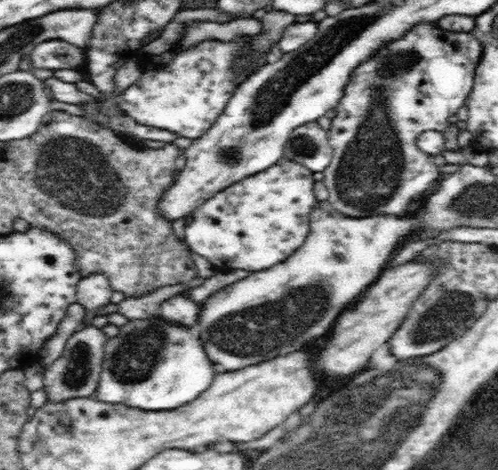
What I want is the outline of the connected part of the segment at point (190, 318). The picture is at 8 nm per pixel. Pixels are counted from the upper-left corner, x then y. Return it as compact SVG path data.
M182 291L163 301L158 307L156 315L157 317L166 319L166 321L191 327L198 322L198 316L200 316L200 303L195 302L188 295L188 291Z

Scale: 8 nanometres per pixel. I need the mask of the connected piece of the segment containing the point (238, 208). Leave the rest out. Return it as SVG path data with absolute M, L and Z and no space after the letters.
M284 156L274 163L272 167L267 168L265 171L257 172L252 176L246 177L244 180L239 180L234 184L228 186L228 188L221 189L214 196L211 196L206 200L202 207L198 208L197 211L192 212L190 216L186 219L185 223L185 243L193 252L208 258L220 272L226 272L226 270L248 270L248 272L258 272L261 270L268 270L268 268L273 267L275 264L281 263L286 260L291 254L294 254L298 248L304 244L306 237L309 235L309 224L310 224L310 212L316 206L316 197L312 188L314 188L314 178L312 177L313 172L306 168L303 164L298 164L297 162L286 159Z

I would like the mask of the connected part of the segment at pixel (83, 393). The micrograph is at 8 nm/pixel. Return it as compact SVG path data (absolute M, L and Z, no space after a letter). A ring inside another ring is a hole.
M92 325L74 332L68 338L62 356L44 368L43 388L50 402L62 403L73 398L86 399L96 394L101 372L104 370L102 363L106 358L106 344L108 337L102 329Z

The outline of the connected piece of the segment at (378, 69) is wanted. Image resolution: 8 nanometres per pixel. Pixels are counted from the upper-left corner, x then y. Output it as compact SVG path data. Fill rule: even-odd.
M418 21L402 37L382 43L352 69L343 96L335 106L336 116L327 130L332 155L328 168L323 170L322 182L329 192L331 208L355 219L384 212L402 216L416 205L416 200L410 200L412 196L424 196L428 189L437 187L444 174L440 174L434 155L418 148L417 138L425 130L444 132L450 126L450 116L456 115L472 93L474 72L481 56L482 44L472 34L440 29L436 21Z

